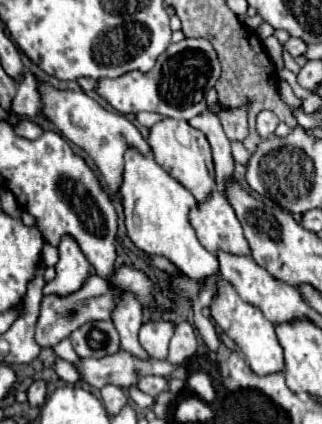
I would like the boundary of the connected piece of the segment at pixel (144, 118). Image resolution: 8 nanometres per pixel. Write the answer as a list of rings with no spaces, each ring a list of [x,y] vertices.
[[[139,112],[139,114],[137,114],[137,122],[139,122],[141,126],[145,126],[145,128],[155,126],[155,124],[161,122],[161,120],[163,120],[161,114],[151,114],[151,112]]]

